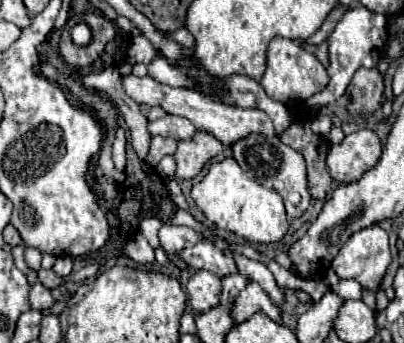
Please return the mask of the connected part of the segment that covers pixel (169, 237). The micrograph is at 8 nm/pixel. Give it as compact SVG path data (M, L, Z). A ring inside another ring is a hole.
M164 224L160 228L160 242L162 242L162 248L166 250L166 254L174 258L174 252L178 252L180 248L188 248L188 246L194 246L198 242L198 232L188 228L188 226L168 226Z

